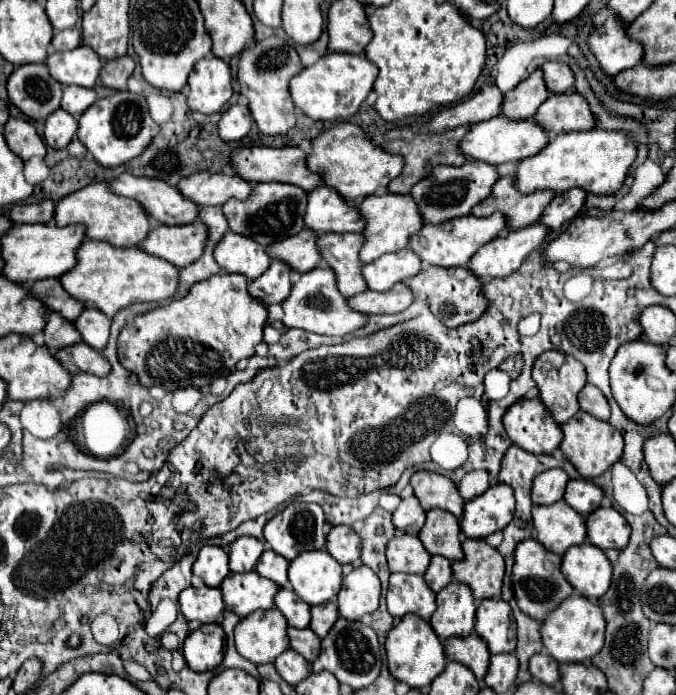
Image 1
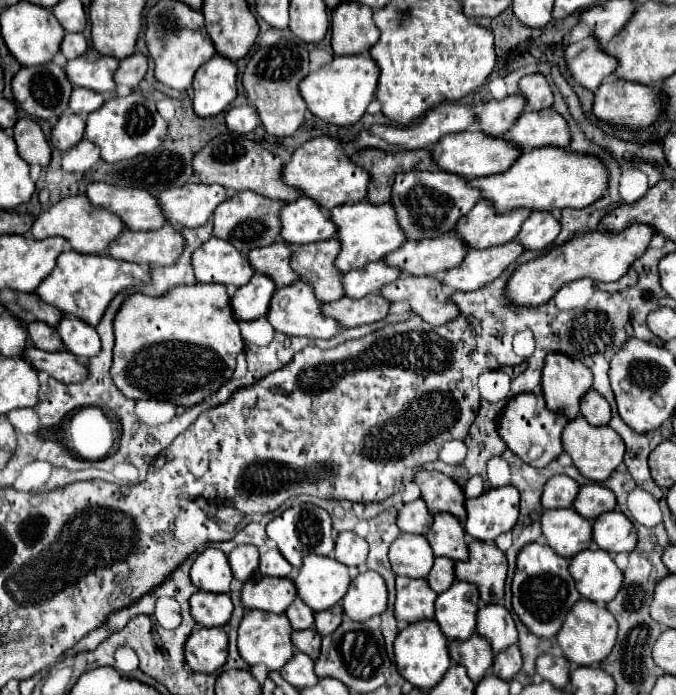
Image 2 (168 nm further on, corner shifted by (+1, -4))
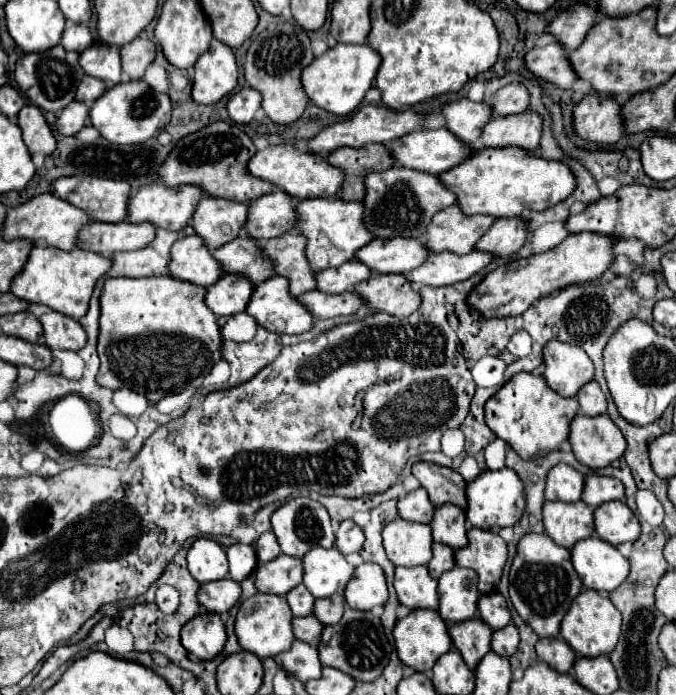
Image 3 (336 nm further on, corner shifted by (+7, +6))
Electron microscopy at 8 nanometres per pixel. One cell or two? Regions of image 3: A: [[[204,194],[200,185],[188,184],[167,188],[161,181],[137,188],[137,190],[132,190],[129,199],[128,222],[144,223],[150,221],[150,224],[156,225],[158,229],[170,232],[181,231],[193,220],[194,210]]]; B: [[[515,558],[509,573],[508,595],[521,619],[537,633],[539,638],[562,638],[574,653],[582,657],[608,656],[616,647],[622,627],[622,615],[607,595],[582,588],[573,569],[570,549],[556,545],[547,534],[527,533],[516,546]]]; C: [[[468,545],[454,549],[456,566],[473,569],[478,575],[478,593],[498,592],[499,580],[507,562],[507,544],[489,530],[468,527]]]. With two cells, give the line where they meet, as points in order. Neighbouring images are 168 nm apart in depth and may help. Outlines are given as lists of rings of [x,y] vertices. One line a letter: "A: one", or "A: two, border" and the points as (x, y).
A: one
B: two, border (582, 588), (572, 599), (571, 604), (560, 621), (559, 636)
C: one

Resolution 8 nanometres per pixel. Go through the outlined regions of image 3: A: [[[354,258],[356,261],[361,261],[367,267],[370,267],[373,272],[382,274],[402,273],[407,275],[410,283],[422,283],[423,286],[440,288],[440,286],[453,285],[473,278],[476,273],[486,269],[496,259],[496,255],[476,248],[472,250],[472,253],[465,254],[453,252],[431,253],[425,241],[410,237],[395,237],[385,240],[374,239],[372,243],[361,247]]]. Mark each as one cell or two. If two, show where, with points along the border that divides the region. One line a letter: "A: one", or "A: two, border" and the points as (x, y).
A: two, border (431, 253), (419, 265), (407, 275)

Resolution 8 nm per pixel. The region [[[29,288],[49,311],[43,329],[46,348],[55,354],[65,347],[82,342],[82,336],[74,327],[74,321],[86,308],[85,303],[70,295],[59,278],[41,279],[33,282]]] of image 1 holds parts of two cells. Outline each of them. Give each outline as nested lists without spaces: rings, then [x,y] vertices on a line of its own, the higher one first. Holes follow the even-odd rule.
[[[59,278],[41,279],[29,286],[36,298],[44,302],[49,312],[62,314],[69,322],[74,322],[86,308],[83,301],[78,301],[62,286]]]
[[[56,311],[49,312],[43,329],[45,346],[53,354],[59,350],[82,342],[80,332],[62,314]]]

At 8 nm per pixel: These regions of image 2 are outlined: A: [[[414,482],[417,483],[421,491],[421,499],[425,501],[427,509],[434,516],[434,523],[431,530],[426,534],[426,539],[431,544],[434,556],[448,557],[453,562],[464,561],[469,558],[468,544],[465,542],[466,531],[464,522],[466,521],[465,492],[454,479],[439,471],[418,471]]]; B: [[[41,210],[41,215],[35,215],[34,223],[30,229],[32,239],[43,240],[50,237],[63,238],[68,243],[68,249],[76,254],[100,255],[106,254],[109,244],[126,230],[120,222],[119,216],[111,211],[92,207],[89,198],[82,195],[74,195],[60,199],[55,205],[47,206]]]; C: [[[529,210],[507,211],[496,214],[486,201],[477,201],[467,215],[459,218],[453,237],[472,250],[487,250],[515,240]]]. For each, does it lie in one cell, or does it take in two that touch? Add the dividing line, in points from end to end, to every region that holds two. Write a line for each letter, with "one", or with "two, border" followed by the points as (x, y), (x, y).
A: two, border (434, 516), (439, 512), (450, 512), (463, 524)
B: one
C: one

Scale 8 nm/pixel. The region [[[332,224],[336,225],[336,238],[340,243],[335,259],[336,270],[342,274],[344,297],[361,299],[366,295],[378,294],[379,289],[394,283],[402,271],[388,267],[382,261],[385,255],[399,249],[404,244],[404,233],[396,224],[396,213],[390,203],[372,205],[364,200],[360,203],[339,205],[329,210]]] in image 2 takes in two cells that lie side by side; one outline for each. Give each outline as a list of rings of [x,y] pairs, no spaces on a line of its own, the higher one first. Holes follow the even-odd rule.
[[[366,200],[356,204],[346,203],[329,210],[329,217],[332,224],[336,225],[336,238],[340,243],[339,254],[335,259],[335,267],[340,274],[363,268],[367,263],[381,261],[406,241],[403,230],[396,224],[396,213],[390,203],[378,206]]]
[[[382,260],[367,263],[363,268],[342,274],[344,297],[361,299],[366,295],[378,294],[384,285],[394,283],[401,272],[398,268],[388,267]]]

